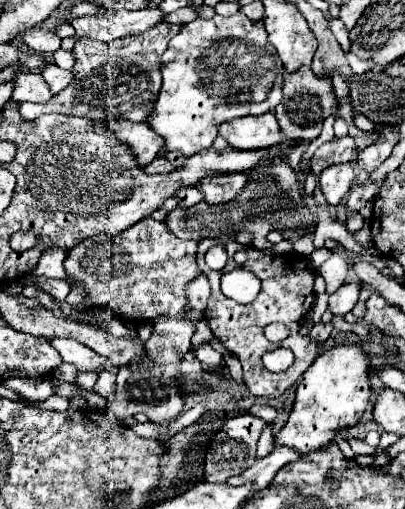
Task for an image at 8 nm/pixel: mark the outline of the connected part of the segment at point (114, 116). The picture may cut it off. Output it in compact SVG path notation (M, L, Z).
M159 23L155 29L145 33L127 35L113 43L77 39L75 43L75 67L73 81L51 97L45 105L21 103L21 115L25 119L35 119L43 113L63 113L73 117L85 117L91 121L121 121L129 119L133 123L147 123L149 113L157 101L161 89L161 55L167 49L167 43L181 31L179 25Z

